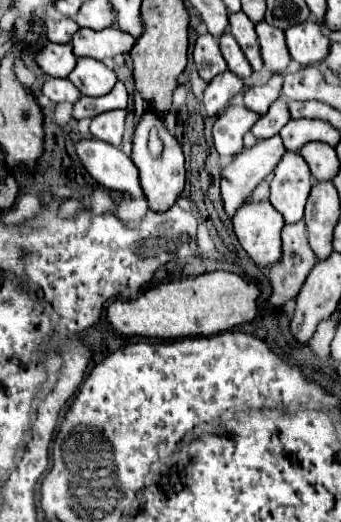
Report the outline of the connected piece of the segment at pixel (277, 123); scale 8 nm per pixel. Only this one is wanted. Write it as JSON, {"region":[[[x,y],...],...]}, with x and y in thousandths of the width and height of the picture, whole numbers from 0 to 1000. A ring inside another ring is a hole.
{"region":[[[812,192],[806,199],[795,199],[789,215],[777,222],[765,222],[748,241],[736,245],[742,261],[754,268],[777,268],[777,264],[795,264],[806,257],[818,257],[824,241],[848,234],[848,218],[842,218],[842,199],[830,192]]]}

